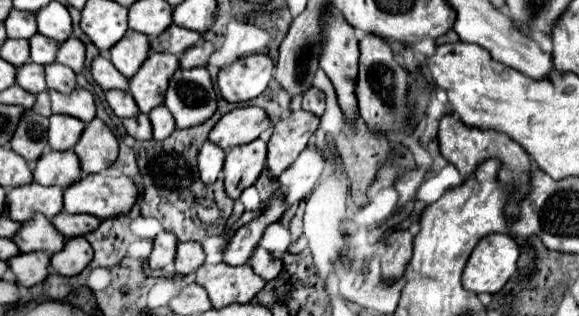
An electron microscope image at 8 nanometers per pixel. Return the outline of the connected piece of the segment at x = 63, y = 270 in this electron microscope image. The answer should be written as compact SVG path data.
M77 236L69 238L65 242L65 248L51 256L51 266L61 276L77 276L91 260L93 260L93 248L83 236Z

